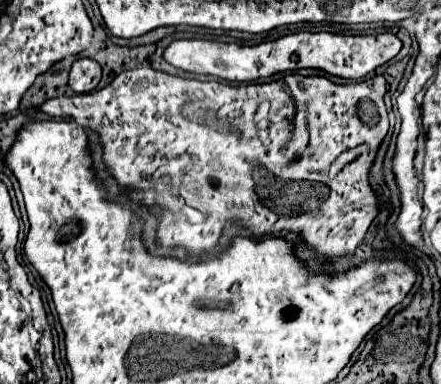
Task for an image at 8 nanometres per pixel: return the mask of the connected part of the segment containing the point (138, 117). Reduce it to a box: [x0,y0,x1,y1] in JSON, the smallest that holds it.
[41,68,389,258]

